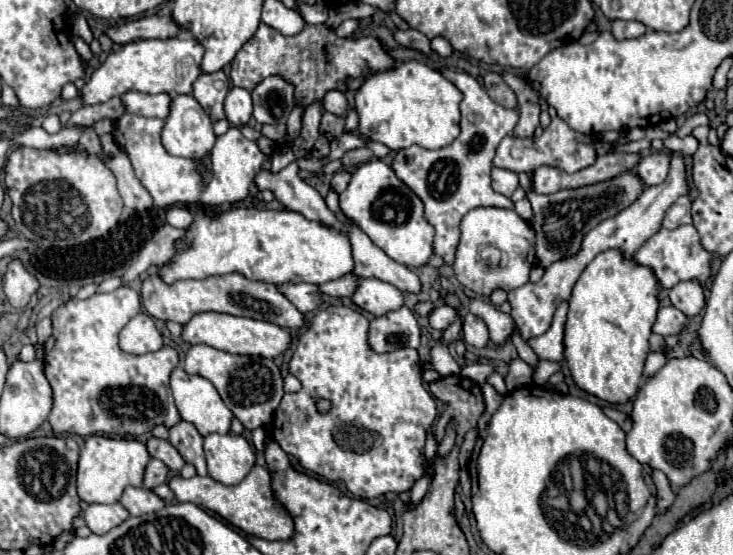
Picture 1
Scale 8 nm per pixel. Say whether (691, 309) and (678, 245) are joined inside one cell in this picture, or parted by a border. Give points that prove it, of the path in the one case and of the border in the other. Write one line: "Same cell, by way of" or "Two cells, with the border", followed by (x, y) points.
Two cells, with the border (667, 291), (670, 290), (675, 284), (678, 284), (679, 282), (685, 280), (696, 280), (700, 283)

